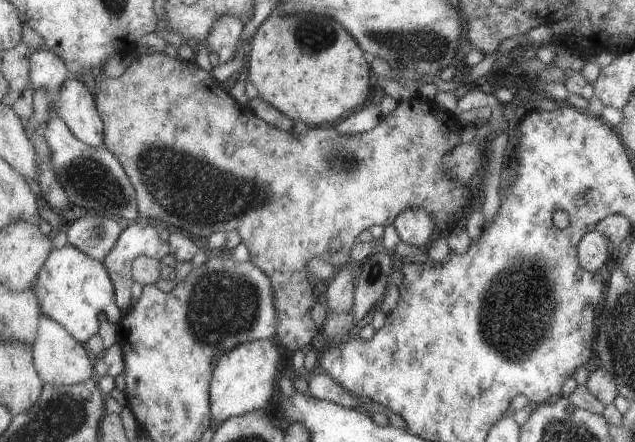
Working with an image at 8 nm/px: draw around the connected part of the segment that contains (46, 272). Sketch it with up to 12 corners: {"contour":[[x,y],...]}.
{"contour":[[52,249],[34,293],[78,343],[123,315],[101,261]]}

